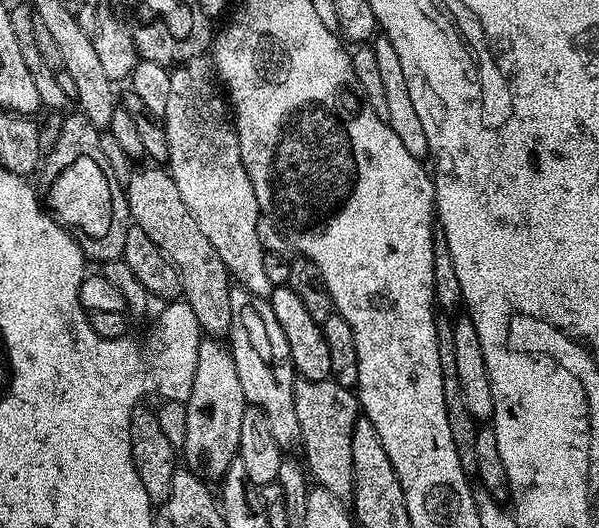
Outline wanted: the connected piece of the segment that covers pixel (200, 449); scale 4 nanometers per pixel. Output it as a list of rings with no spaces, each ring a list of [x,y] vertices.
[[[203,337],[200,341],[200,353],[196,355],[196,381],[192,381],[192,393],[184,402],[188,409],[188,433],[180,451],[186,454],[185,466],[203,480],[221,480],[232,461],[238,458],[240,425],[248,410],[240,376],[236,374],[236,361],[221,338]]]

